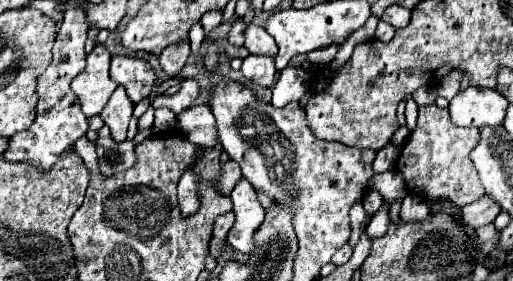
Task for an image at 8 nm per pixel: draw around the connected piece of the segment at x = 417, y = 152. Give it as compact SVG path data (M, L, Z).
M437 105L419 107L417 125L409 133L395 169L403 175L411 193L425 199L449 199L463 207L477 201L485 193L485 189L481 189L477 169L469 157L479 139L481 131L477 127L455 125L449 117L449 109L439 109Z

